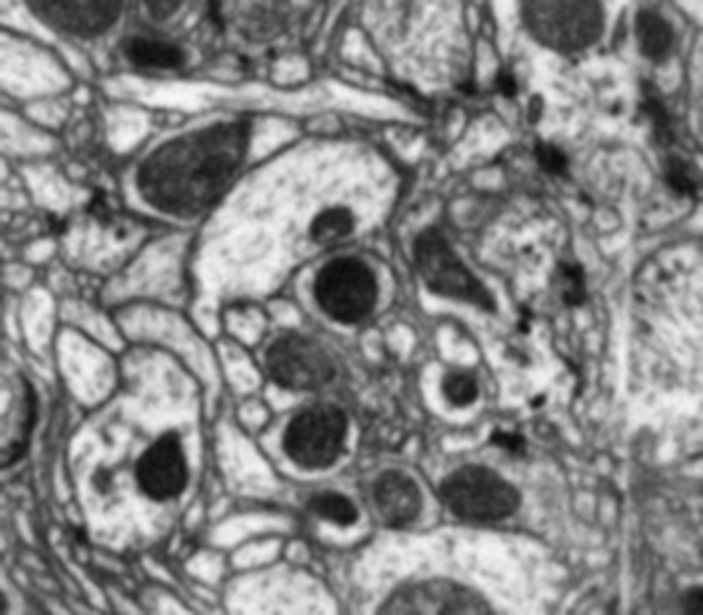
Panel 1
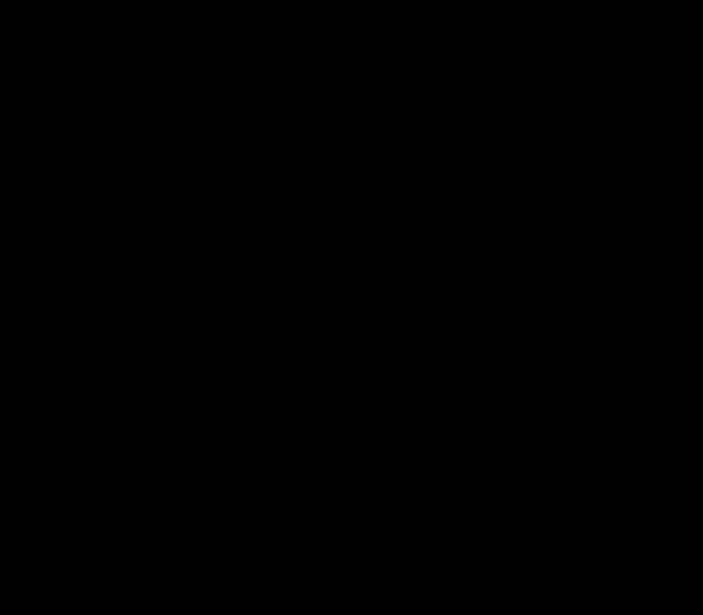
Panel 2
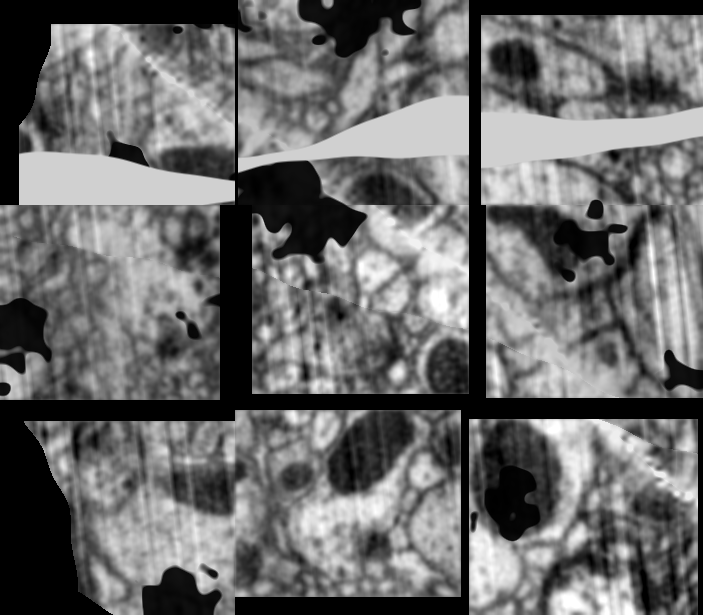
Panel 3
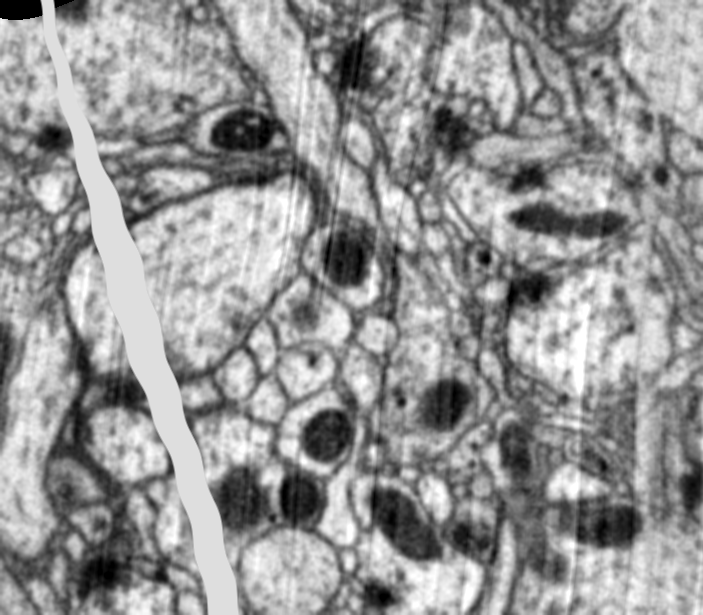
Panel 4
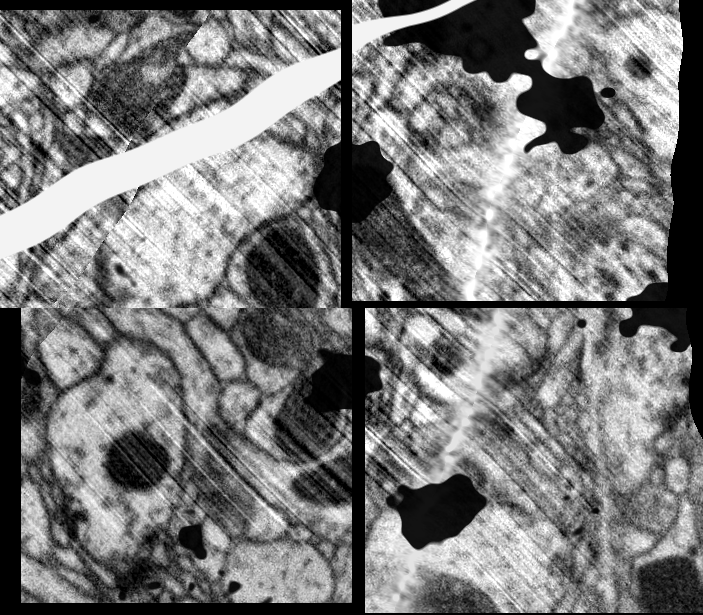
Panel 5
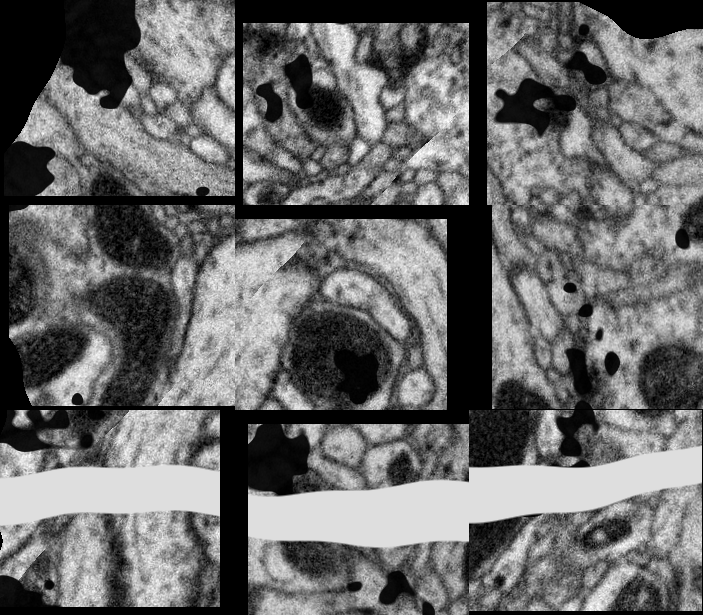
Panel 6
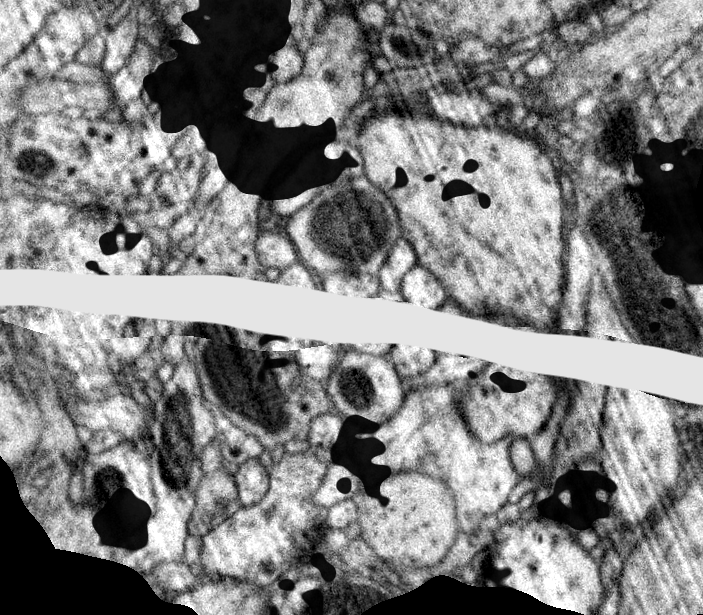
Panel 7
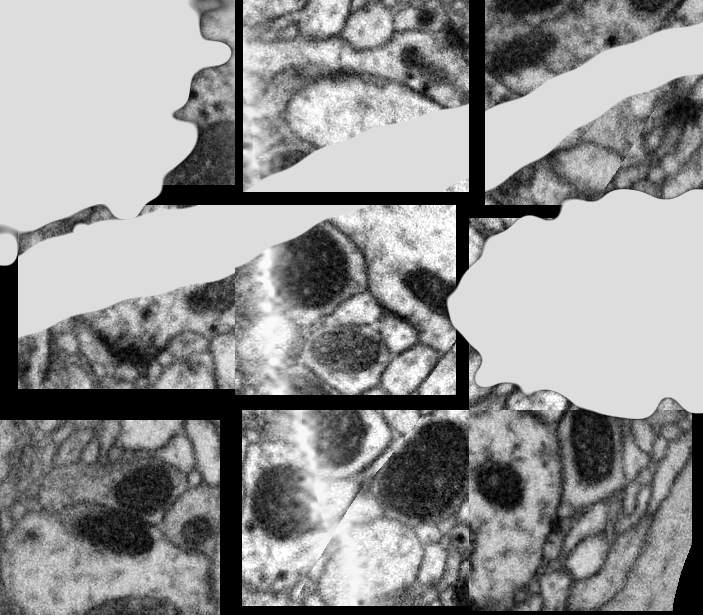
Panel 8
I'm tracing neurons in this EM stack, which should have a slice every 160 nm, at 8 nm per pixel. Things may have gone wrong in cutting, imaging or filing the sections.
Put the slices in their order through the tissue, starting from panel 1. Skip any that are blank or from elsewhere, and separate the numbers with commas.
1, 5, 8, 3, 4, 7, 6

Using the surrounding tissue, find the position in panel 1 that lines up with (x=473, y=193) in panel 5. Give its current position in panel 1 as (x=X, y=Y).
(x=534, y=237)

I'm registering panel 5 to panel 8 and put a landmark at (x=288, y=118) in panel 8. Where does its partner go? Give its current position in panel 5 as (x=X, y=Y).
(x=296, y=188)

